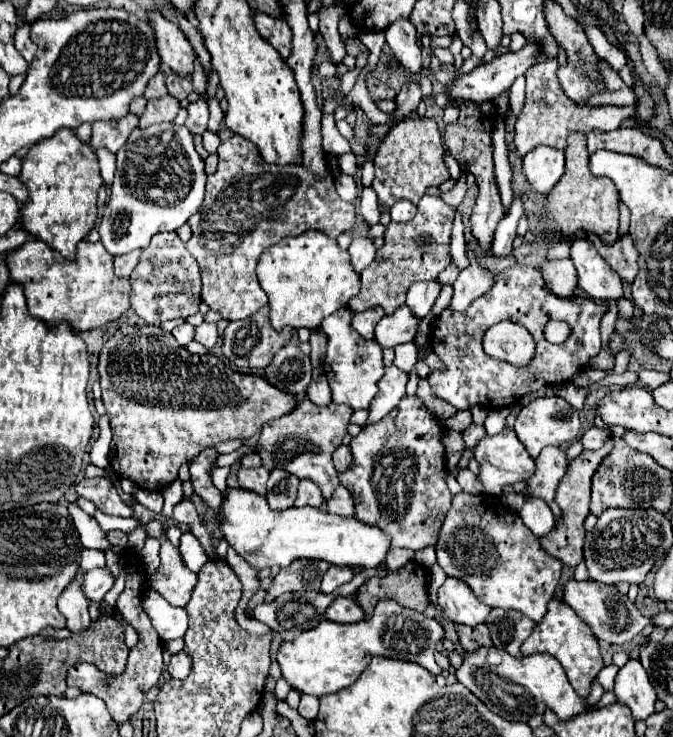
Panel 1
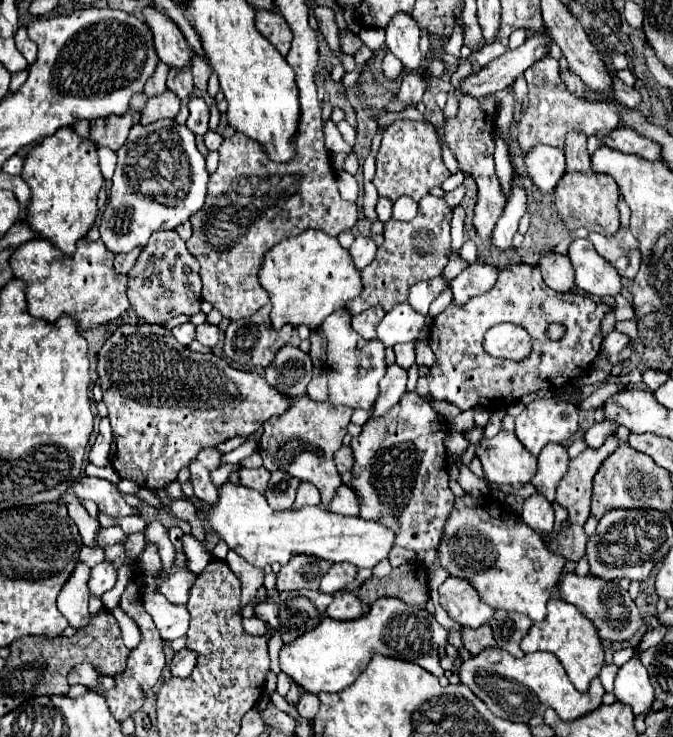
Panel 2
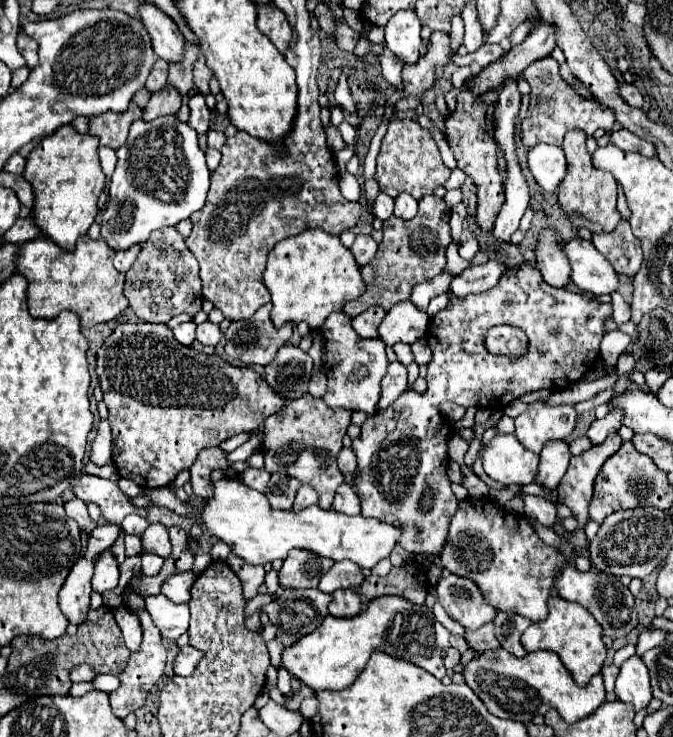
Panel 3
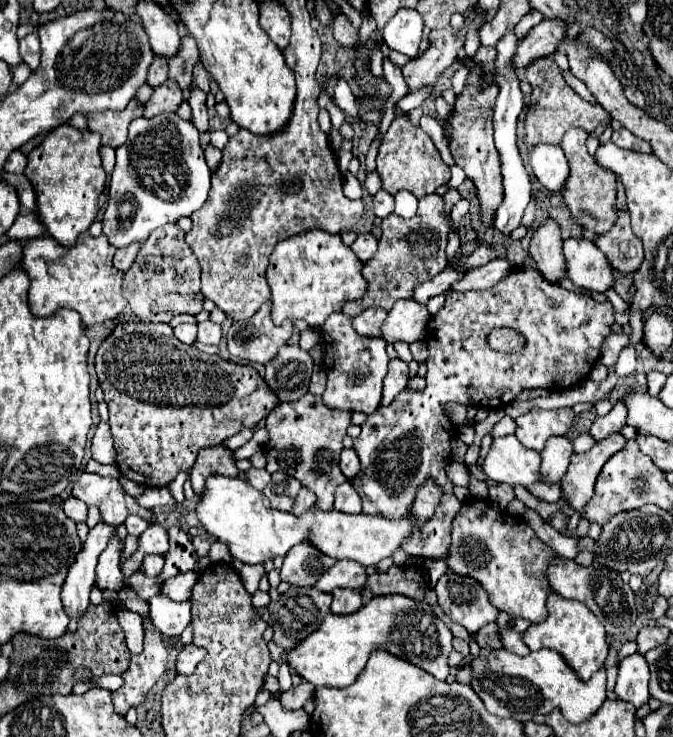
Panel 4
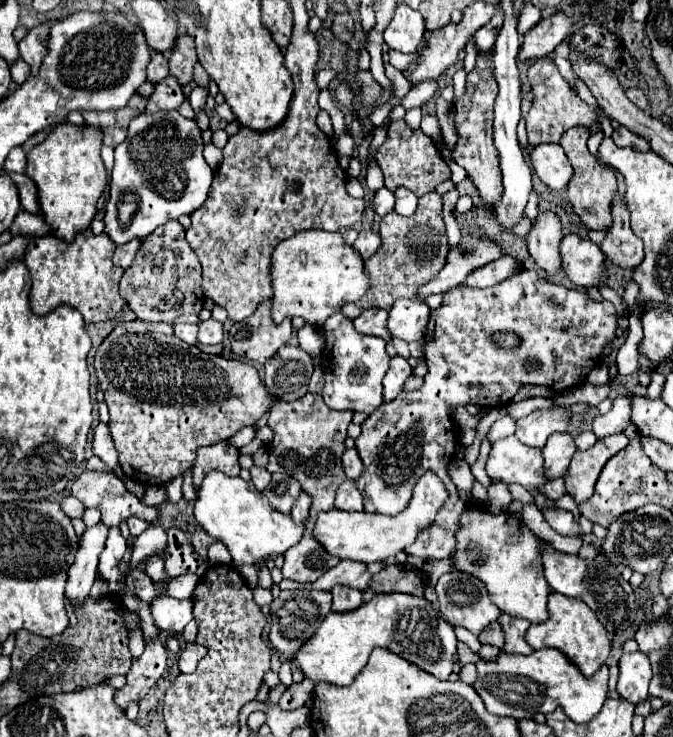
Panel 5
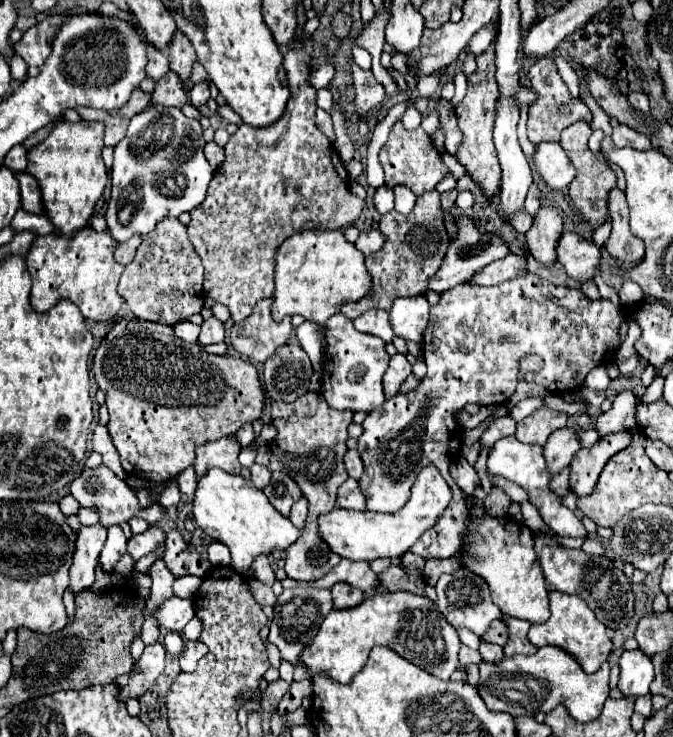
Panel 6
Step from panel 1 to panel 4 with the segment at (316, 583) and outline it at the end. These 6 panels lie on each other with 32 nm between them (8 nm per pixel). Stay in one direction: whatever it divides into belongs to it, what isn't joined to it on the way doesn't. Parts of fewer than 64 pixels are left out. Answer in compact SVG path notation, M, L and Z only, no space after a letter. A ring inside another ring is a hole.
M302 542L288 550L280 576L284 582L292 582L296 586L312 586L336 562L338 560L322 554L310 542Z

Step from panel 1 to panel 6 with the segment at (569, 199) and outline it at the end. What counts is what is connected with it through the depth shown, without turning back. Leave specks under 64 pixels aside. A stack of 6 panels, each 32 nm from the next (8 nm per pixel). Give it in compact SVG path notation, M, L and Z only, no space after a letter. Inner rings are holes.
M578 120L578 122L570 124L568 128L564 128L562 138L560 138L560 144L562 144L562 148L566 150L568 158L572 160L574 168L578 170L576 178L570 182L570 198L572 198L572 202L576 204L576 210L578 210L582 216L586 216L586 220L588 220L594 228L598 228L600 224L604 224L604 222L608 220L608 204L606 204L606 198L608 198L608 192L616 186L616 174L614 174L614 170L612 170L606 162L602 162L602 160L598 158L596 152L592 152L592 150L588 148L588 138L590 138L590 134L592 134L590 122Z

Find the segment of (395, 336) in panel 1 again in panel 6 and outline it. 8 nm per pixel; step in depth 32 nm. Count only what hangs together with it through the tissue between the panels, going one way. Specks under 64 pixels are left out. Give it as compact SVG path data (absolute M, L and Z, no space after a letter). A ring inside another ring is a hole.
M424 294L394 300L394 306L390 310L390 322L392 322L394 334L406 340L422 342L422 336L428 324L428 310L430 310L430 304Z

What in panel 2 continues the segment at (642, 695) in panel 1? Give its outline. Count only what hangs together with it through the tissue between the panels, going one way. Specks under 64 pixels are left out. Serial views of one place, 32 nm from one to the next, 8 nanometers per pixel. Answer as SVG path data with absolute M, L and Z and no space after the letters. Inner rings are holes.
M638 656L630 658L616 676L614 694L620 702L630 704L634 714L646 714L654 702L654 688L650 684L648 672Z

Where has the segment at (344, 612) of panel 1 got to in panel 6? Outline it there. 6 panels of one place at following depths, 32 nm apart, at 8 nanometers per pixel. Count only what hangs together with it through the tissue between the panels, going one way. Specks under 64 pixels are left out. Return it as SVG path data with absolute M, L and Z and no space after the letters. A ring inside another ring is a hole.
M336 582L336 586L332 586L332 596L334 596L334 608L352 608L356 604L360 604L360 600L364 600L364 592L352 588L346 582Z

